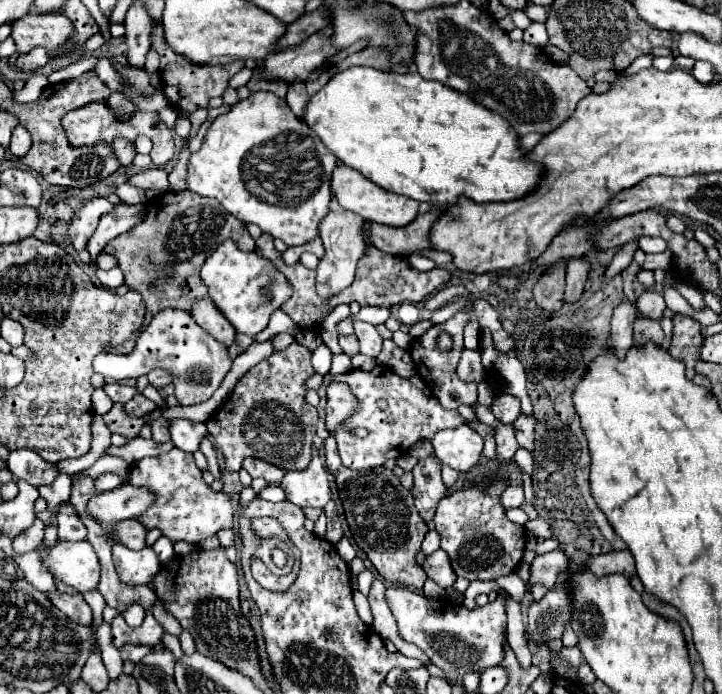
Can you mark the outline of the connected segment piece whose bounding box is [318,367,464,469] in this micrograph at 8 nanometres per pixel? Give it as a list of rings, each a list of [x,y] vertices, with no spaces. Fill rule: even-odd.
[[[376,367],[372,371],[350,371],[344,375],[326,375],[322,387],[318,389],[320,405],[318,405],[318,437],[328,439],[330,431],[324,425],[324,405],[326,405],[326,387],[332,381],[342,381],[350,387],[352,395],[360,401],[360,409],[354,411],[352,417],[344,419],[340,431],[334,431],[338,441],[338,453],[342,463],[350,469],[374,469],[384,465],[388,459],[396,459],[406,453],[416,441],[432,439],[440,429],[454,429],[464,423],[464,417],[458,411],[444,409],[432,395],[424,395],[416,389],[408,379],[398,377],[388,371],[388,367]],[[366,427],[368,435],[364,439],[352,437],[350,429]]]

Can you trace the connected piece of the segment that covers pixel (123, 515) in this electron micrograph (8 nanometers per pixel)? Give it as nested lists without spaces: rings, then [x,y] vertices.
[[[122,483],[112,491],[92,497],[92,501],[88,501],[88,517],[96,517],[96,521],[100,521],[104,527],[110,527],[118,521],[138,517],[152,503],[154,497],[148,489]]]

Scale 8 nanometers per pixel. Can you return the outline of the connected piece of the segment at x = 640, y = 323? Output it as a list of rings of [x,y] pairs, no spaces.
[[[640,317],[634,321],[634,345],[642,347],[646,343],[654,343],[654,345],[662,347],[664,345],[664,333],[660,329],[660,321]]]

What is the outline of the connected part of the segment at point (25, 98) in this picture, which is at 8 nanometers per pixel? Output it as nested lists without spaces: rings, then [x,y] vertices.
[[[34,73],[34,75],[26,81],[26,85],[24,85],[22,91],[12,91],[12,99],[14,99],[14,101],[22,101],[22,103],[34,101],[34,99],[42,93],[42,89],[44,89],[46,85],[48,85],[48,77]]]

